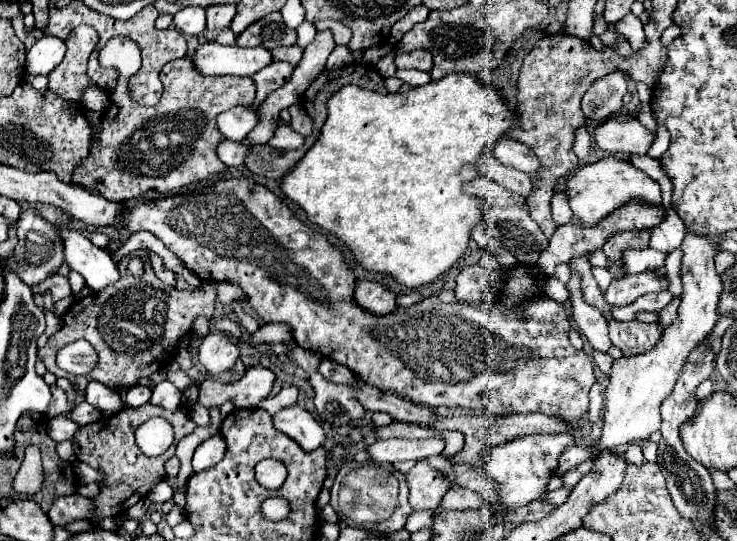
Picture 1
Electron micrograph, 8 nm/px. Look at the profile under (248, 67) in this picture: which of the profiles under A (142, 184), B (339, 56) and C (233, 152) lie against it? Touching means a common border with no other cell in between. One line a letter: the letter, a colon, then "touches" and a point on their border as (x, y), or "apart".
A: touches (215, 75)
B: apart
C: apart

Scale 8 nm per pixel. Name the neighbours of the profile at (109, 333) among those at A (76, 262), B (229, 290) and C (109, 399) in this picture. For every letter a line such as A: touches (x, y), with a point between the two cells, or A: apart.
A: touches (110, 283)
B: touches (215, 293)
C: touches (99, 381)

